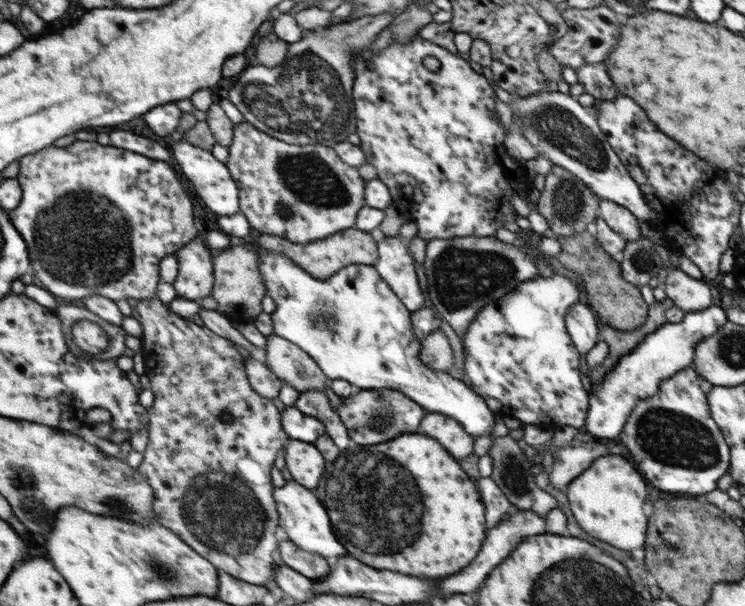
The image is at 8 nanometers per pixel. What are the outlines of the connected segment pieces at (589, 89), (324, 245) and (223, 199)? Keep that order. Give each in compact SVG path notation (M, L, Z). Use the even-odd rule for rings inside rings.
M585 62L579 68L575 68L577 82L584 88L584 92L594 99L613 100L616 88L607 74L607 70L602 62Z
M355 226L337 231L326 239L297 244L275 234L259 234L257 244L260 248L267 248L269 252L279 252L289 261L310 273L317 280L327 280L329 276L351 264L373 265L378 261L378 244L370 233L361 231Z
M181 138L177 142L170 143L170 157L177 170L193 185L197 198L205 204L211 212L217 216L231 216L237 212L237 190L234 180L229 178L227 167L217 162L207 150L201 150L197 146L191 146Z

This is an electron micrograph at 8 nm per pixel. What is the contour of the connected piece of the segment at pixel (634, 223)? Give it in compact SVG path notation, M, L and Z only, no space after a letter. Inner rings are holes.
M599 200L599 216L611 230L625 238L626 241L635 241L640 234L639 221L623 206L611 200Z

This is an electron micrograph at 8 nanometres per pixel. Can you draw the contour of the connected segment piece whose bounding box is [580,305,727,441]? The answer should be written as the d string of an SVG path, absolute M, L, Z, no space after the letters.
M711 305L701 311L687 311L681 322L663 323L658 329L645 335L633 350L621 355L613 368L608 371L597 385L592 385L590 410L582 434L591 435L598 441L601 438L613 438L621 432L621 426L631 414L638 401L649 399L657 392L657 386L663 378L673 376L679 370L692 366L695 356L695 343L705 336L713 334L725 324L726 314L719 306Z

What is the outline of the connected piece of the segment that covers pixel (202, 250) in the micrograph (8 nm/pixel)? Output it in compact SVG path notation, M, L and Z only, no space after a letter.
M191 240L173 253L177 258L177 276L171 284L183 300L205 298L211 292L211 258L203 244Z

